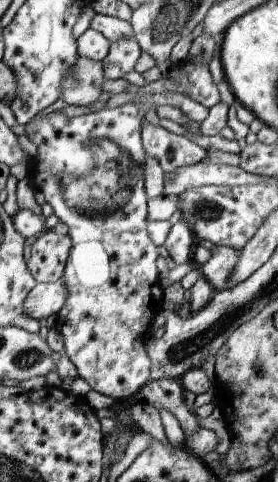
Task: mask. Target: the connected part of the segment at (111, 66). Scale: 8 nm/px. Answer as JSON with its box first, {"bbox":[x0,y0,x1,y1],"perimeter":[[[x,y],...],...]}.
{"bbox":[101,38,141,81],"perimeter":[[[133,38],[111,44],[108,55],[101,62],[105,79],[115,81],[133,72],[141,53]]]}

